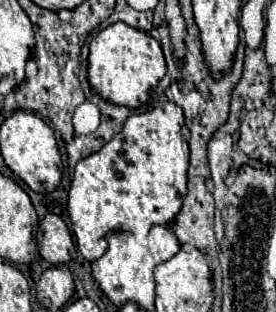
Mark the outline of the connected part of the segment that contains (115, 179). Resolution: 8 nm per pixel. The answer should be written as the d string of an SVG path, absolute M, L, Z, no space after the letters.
M176 103L164 109L134 113L124 129L98 153L76 163L68 191L68 215L80 253L96 261L106 253L106 235L126 223L128 231L168 225L186 197L186 173L190 161L188 141L182 137L184 111Z

